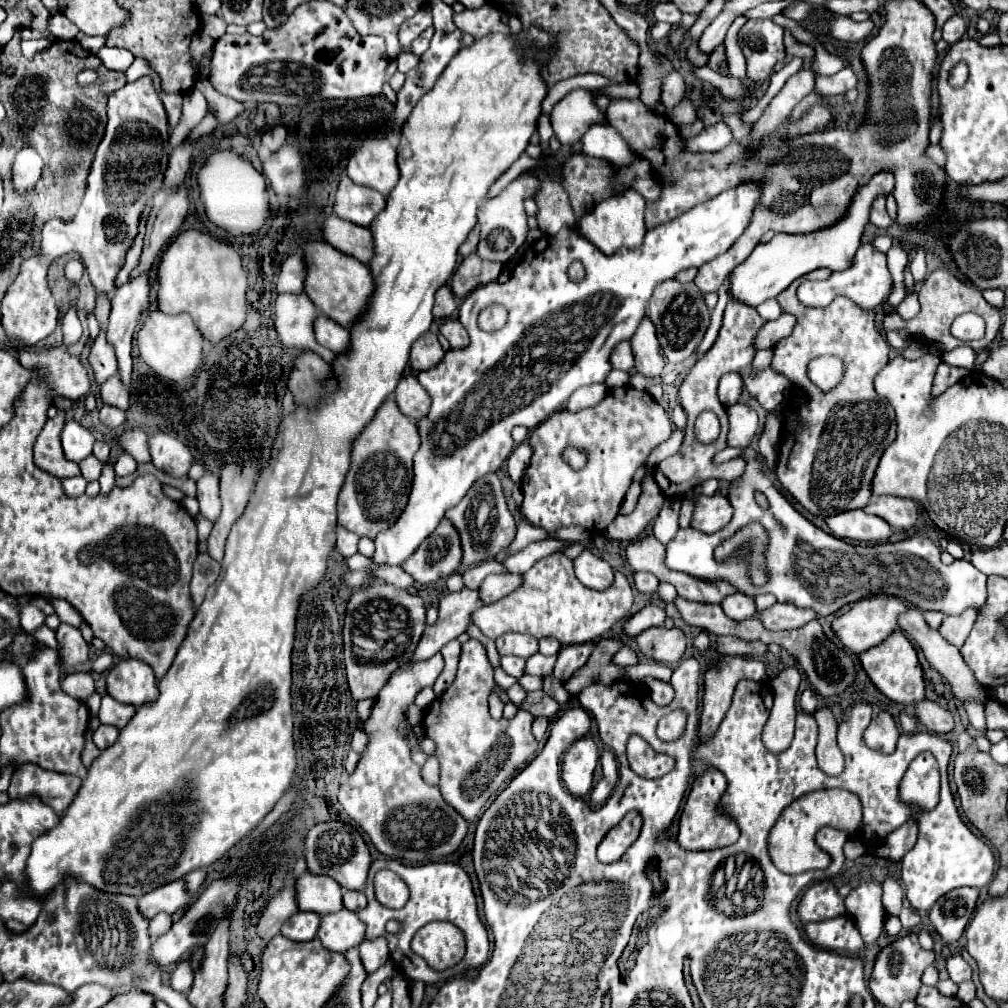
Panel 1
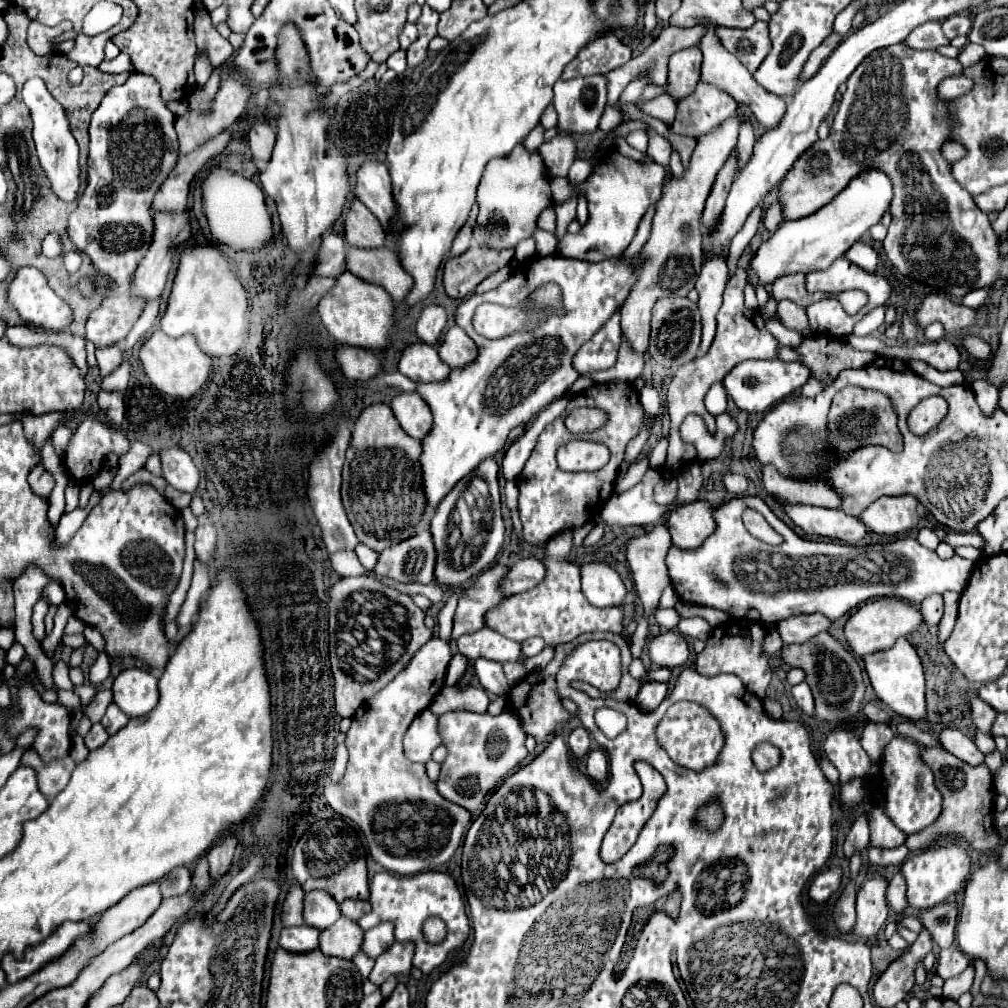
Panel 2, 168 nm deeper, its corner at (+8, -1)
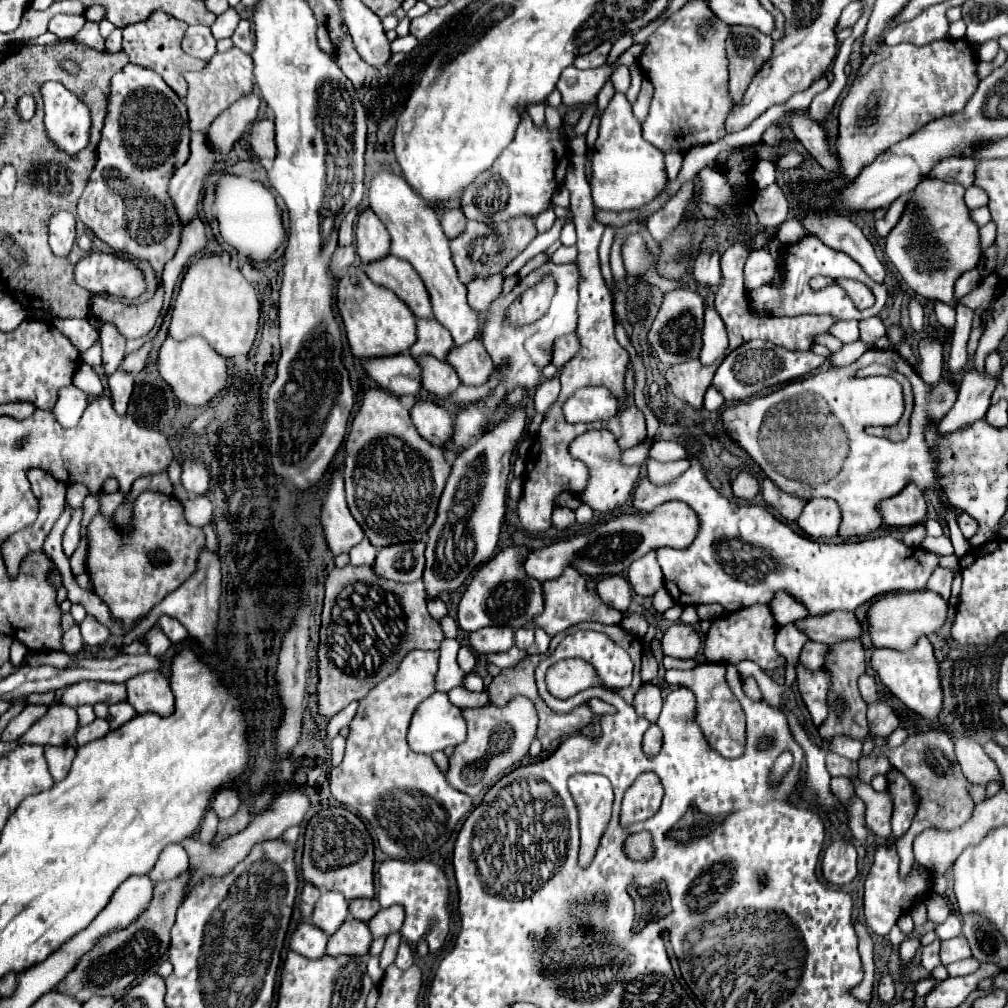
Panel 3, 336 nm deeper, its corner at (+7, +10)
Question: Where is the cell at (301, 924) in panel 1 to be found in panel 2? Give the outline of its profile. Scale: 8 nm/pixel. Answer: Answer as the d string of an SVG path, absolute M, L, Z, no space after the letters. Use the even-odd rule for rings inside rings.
M307 925L301 927L285 927L281 931L279 945L285 951L291 953L305 953L305 951L315 951L319 947L319 931Z

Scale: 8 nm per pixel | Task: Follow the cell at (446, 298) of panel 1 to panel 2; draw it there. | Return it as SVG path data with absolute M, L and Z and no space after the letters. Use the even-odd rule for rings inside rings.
M429 305L429 307L423 309L423 313L421 313L419 321L417 321L415 333L417 333L419 341L423 341L427 345L437 345L445 325L447 325L445 309L439 307L439 305Z

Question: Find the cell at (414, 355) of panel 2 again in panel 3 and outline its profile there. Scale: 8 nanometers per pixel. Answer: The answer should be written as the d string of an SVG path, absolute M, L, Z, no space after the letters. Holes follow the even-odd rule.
M422 356L422 360L418 360L420 368L422 368L422 388L436 394L438 398L446 398L450 392L454 392L460 384L458 374L454 372L454 368L450 368L448 362L440 362L434 360L434 356Z

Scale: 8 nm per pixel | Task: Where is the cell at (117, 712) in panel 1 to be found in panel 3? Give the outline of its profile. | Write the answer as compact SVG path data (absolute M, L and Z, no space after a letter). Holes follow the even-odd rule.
M126 700L112 704L110 710L108 710L108 722L110 722L112 728L122 726L124 722L128 722L128 720L134 718L134 716L136 716L136 710L134 710Z

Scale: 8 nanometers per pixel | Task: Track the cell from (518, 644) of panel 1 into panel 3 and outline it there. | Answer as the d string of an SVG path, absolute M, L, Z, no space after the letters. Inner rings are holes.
M488 626L470 632L470 646L478 654L506 652L514 646L514 630L508 626Z

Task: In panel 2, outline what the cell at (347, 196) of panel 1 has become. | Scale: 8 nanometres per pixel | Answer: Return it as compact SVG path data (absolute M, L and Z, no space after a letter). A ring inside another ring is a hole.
M355 199L345 217L345 241L359 249L381 249L385 233L377 223L377 217Z

